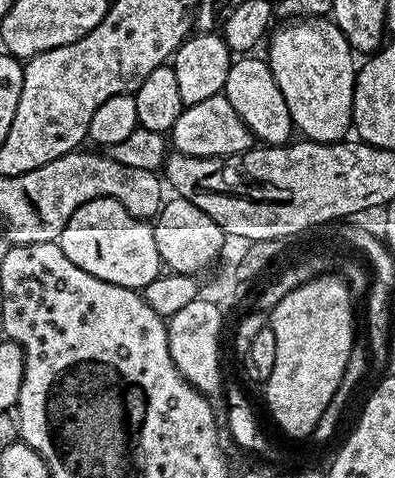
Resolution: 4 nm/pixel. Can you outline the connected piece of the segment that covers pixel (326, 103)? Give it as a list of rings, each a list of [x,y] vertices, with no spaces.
[[[300,19],[268,37],[269,69],[283,90],[294,129],[306,140],[336,144],[346,139],[345,131],[353,123],[355,53],[332,19]]]

